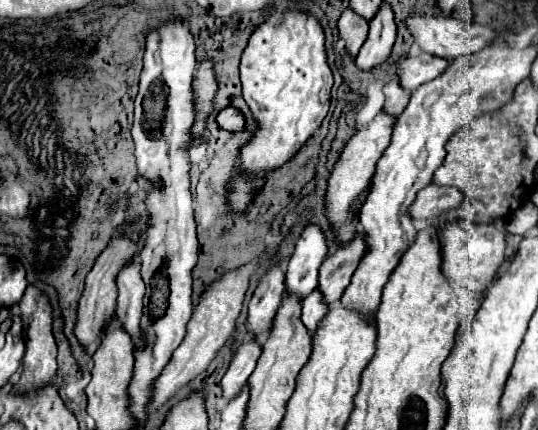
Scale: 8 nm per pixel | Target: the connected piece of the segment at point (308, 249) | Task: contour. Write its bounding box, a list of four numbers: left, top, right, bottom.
[285,224,327,300]

